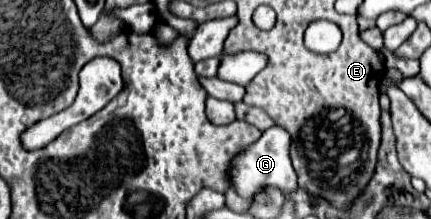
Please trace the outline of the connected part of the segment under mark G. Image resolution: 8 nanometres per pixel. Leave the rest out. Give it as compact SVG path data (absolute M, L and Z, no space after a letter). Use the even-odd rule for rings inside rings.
M272 125L266 131L262 131L258 141L254 141L252 145L248 145L240 153L236 153L234 159L230 161L230 169L228 169L230 187L248 201L252 201L262 189L268 189L268 187L282 189L284 195L294 193L298 189L298 185L296 185L296 173L290 163L288 147L290 147L290 135L282 127Z

